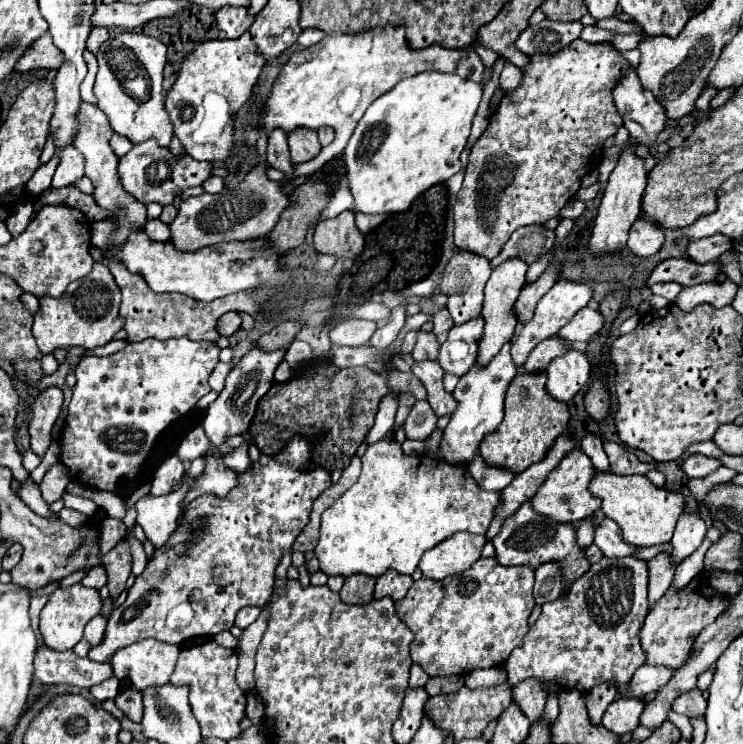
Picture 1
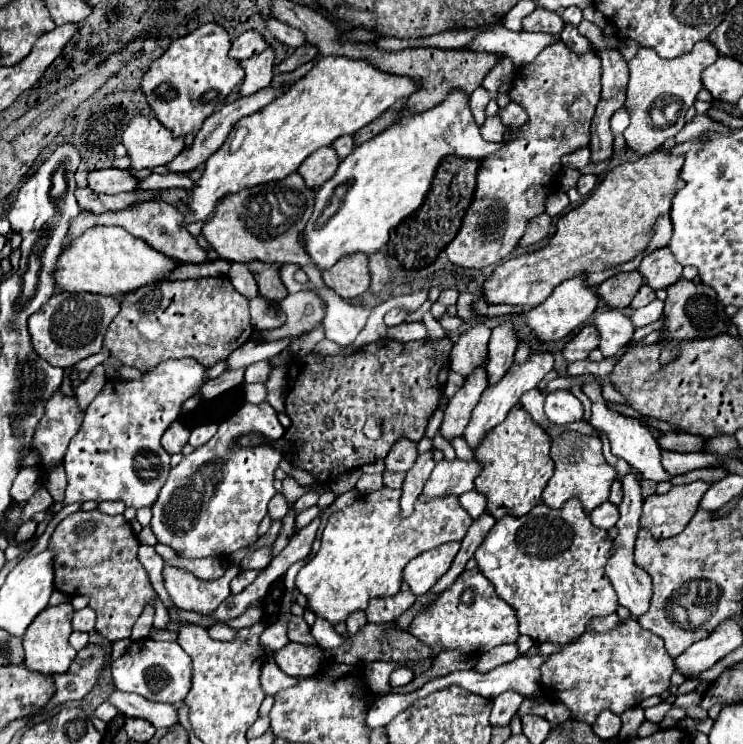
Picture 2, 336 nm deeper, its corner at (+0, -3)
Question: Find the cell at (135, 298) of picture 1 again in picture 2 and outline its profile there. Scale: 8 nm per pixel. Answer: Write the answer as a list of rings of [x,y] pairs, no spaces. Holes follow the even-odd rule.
[[[207,277],[207,279],[185,279],[185,281],[165,281],[159,285],[147,285],[143,289],[125,293],[121,299],[121,311],[111,321],[103,347],[111,357],[119,359],[123,365],[131,365],[139,371],[151,369],[167,359],[195,357],[205,367],[213,367],[219,359],[229,357],[237,347],[249,341],[253,327],[249,323],[249,299],[243,297],[229,281],[229,277]]]

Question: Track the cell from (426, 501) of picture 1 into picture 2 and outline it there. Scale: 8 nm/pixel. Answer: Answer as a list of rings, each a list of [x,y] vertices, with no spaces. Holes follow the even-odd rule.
[[[383,487],[375,493],[361,495],[355,503],[347,505],[341,511],[329,515],[327,525],[323,529],[321,549],[319,553],[299,571],[295,579],[295,587],[309,599],[309,609],[313,609],[319,617],[325,617],[333,625],[345,621],[349,613],[357,609],[367,609],[371,597],[387,597],[395,595],[403,583],[405,565],[423,551],[435,549],[449,541],[463,541],[467,529],[471,527],[471,515],[459,505],[457,497],[435,497],[431,501],[415,501],[415,511],[411,517],[403,517],[399,513],[399,493],[401,489]]]

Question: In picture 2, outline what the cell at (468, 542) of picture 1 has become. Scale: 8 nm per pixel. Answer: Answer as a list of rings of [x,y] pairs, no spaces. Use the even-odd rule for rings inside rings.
[[[445,543],[441,547],[429,549],[407,563],[403,579],[409,583],[411,591],[419,597],[425,595],[451,567],[461,543]]]

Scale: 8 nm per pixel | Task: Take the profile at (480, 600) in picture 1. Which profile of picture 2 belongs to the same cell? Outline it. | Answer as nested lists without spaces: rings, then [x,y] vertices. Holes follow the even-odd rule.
[[[475,567],[471,571],[463,571],[449,589],[433,599],[425,609],[415,613],[409,633],[427,645],[433,655],[457,649],[467,657],[477,657],[497,645],[515,643],[519,637],[519,621],[515,617],[515,609],[503,603],[491,581],[487,581],[487,577],[483,577],[483,573]]]

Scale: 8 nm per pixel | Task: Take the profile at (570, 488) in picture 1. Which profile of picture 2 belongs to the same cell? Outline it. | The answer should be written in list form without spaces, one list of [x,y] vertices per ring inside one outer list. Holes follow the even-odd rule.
[[[577,431],[561,433],[551,443],[551,459],[555,461],[555,475],[549,479],[545,491],[543,491],[543,503],[551,509],[563,507],[565,501],[571,497],[577,497],[583,505],[585,513],[591,513],[597,505],[609,499],[609,487],[613,479],[617,477],[615,469],[607,465],[603,453],[601,453],[601,439],[589,437]]]

